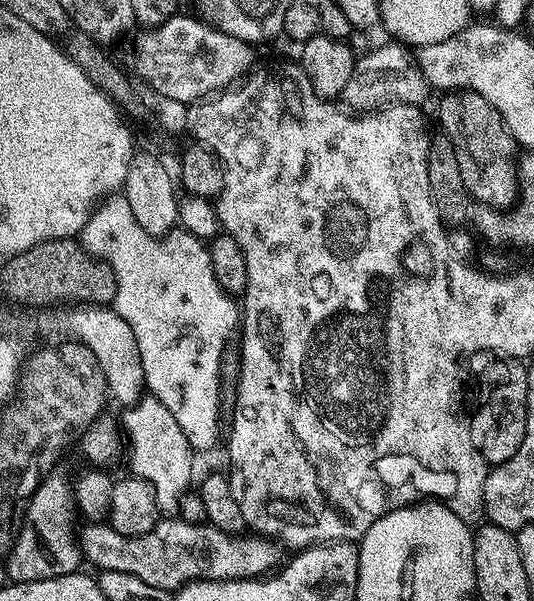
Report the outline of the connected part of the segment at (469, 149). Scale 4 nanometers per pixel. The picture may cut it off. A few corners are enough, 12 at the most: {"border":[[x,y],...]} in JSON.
{"border":[[473,90],[441,98],[462,184],[487,206],[518,193],[518,144]]}

